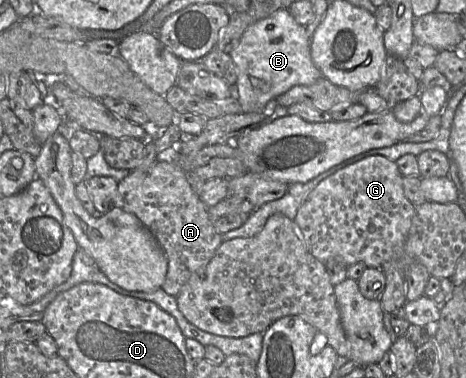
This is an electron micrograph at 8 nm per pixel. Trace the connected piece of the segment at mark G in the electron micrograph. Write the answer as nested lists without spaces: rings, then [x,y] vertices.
[[[374,155],[366,157],[350,166],[347,166],[321,181],[303,201],[302,205],[298,209],[294,222],[298,226],[303,236],[308,251],[324,265],[327,260],[335,259],[339,262],[344,263],[346,266],[350,266],[358,262],[363,262],[367,267],[381,269],[384,263],[392,259],[396,259],[401,255],[414,213],[415,207],[411,204],[411,202],[406,198],[404,194],[402,187],[402,175],[398,171],[396,163],[383,156]]]

